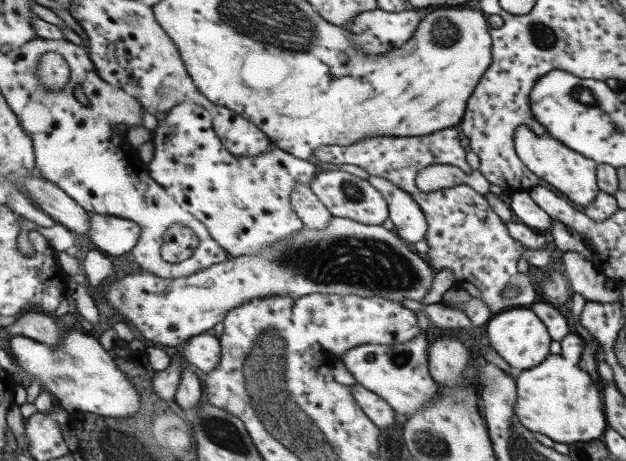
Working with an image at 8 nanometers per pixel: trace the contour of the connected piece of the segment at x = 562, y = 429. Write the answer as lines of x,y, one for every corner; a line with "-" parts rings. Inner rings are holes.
559,354
542,364
516,372
514,415
530,432
547,436
553,442
586,442
600,439
606,430
604,405
589,374

